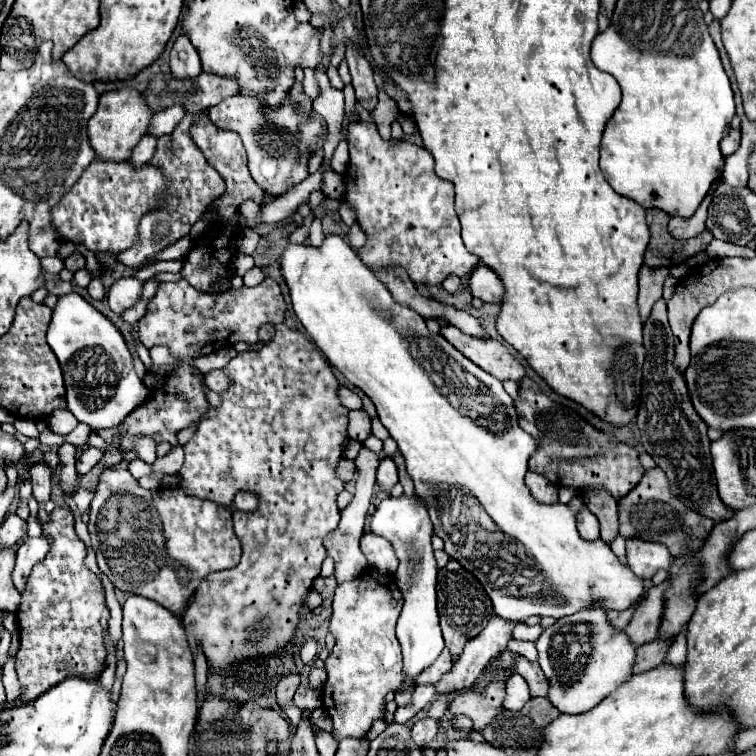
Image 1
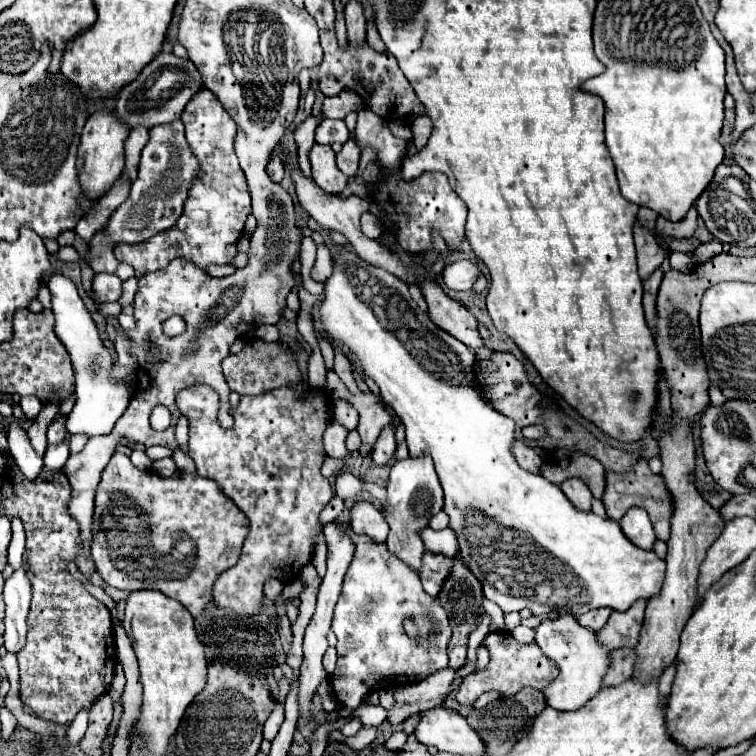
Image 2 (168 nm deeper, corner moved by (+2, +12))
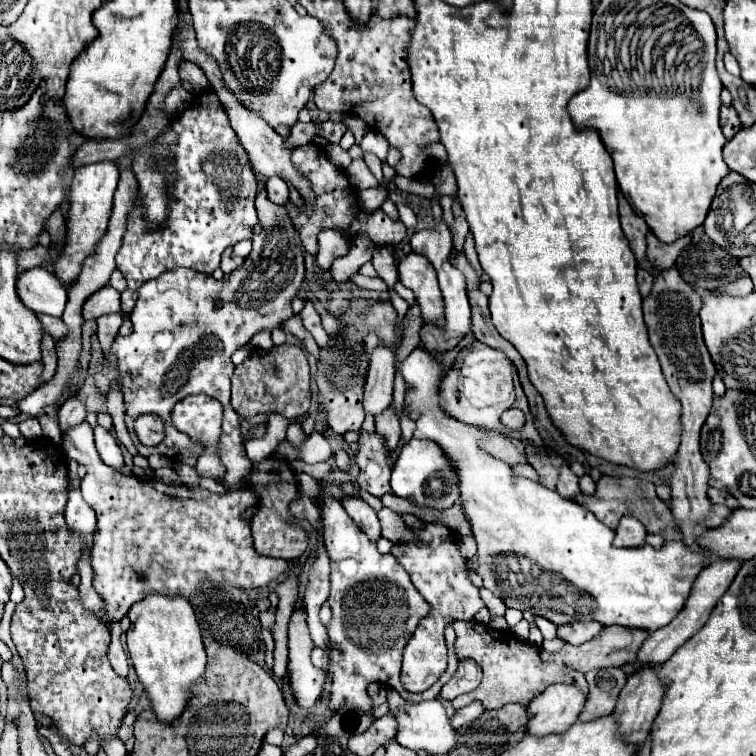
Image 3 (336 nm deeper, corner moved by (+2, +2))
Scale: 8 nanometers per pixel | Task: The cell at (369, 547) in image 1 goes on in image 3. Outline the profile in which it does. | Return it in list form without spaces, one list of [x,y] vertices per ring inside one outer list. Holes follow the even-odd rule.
[[[343,498],[341,500],[345,512],[355,520],[355,524],[373,540],[377,542],[381,538],[381,524],[379,524],[379,518],[375,514],[375,510],[363,500],[363,498]]]

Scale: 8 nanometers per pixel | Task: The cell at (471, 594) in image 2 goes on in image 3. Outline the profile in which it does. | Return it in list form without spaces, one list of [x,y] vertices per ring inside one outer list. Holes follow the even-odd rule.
[[[459,660],[459,668],[453,674],[453,678],[441,688],[441,698],[453,700],[461,696],[463,692],[475,690],[475,686],[481,682],[481,668],[473,660]]]

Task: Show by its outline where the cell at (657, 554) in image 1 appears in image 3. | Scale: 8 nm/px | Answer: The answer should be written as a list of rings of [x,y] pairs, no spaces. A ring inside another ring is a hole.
[[[625,516],[625,518],[621,518],[615,536],[617,536],[615,542],[613,542],[615,546],[639,548],[639,546],[645,546],[647,530],[645,530],[645,526],[641,526],[641,522],[637,522],[637,518]]]

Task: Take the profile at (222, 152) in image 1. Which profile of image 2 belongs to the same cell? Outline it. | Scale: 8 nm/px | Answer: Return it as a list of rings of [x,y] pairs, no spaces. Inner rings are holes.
[[[201,88],[201,92],[197,92],[197,96],[193,96],[193,100],[185,106],[181,120],[185,124],[187,144],[191,146],[191,152],[197,154],[197,162],[201,164],[201,176],[193,180],[189,200],[185,200],[185,212],[181,214],[181,220],[169,228],[169,232],[159,232],[153,240],[143,240],[141,244],[117,244],[117,260],[133,266],[135,278],[165,268],[173,258],[185,258],[201,268],[207,264],[231,264],[237,254],[237,242],[245,220],[251,214],[247,180],[233,148],[237,134],[233,118],[213,96],[213,92]]]

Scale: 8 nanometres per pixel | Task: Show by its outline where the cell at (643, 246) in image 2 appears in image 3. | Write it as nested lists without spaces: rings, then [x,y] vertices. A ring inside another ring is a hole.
[[[619,194],[619,216],[621,216],[621,228],[629,240],[629,246],[637,258],[637,262],[647,260],[647,242],[645,236],[649,232],[645,220],[633,212],[633,208],[627,204],[623,194]]]

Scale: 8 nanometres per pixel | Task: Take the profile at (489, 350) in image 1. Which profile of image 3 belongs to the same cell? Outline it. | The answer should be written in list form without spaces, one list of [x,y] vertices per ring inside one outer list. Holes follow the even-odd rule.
[[[407,254],[405,260],[399,262],[399,282],[415,292],[417,304],[421,308],[423,324],[443,326],[445,324],[445,304],[437,284],[437,274],[431,262],[419,254]]]

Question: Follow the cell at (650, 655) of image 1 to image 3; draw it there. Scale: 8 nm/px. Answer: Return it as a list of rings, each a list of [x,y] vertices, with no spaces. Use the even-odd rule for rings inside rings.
[[[597,668],[587,672],[585,678],[589,684],[589,698],[579,720],[593,720],[595,716],[611,714],[627,680],[623,668]]]

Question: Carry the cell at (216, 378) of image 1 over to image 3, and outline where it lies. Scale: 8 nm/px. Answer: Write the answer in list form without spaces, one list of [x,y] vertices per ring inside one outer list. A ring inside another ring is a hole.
[[[273,346],[271,350],[255,350],[239,364],[231,378],[231,406],[243,418],[255,414],[279,412],[287,418],[299,418],[309,410],[309,364],[301,346]]]

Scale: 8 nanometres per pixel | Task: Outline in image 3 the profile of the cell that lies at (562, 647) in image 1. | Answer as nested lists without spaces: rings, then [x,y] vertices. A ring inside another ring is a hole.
[[[577,682],[549,686],[529,704],[529,734],[545,736],[565,732],[577,722],[585,702],[587,694],[577,686]]]

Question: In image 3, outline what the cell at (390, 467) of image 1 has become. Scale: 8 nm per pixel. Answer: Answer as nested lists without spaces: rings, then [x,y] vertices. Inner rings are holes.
[[[391,408],[385,414],[379,414],[375,418],[375,432],[383,438],[385,448],[389,452],[393,452],[397,448],[399,438],[401,438],[401,428],[399,428],[399,418],[393,414]]]

